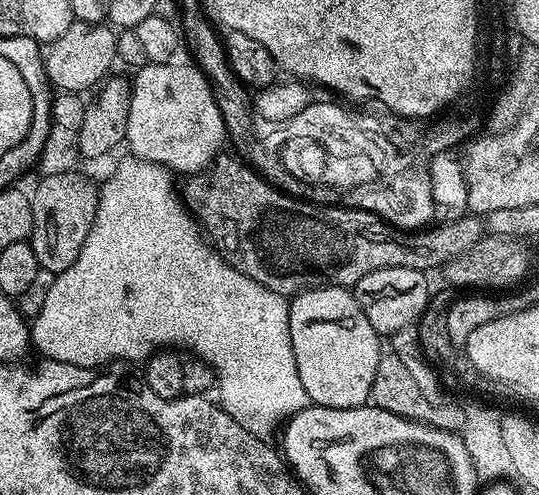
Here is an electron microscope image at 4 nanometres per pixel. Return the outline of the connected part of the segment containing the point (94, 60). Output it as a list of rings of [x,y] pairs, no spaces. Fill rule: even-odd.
[[[74,20],[64,35],[48,45],[44,53],[44,60],[46,62],[44,76],[55,90],[63,93],[85,94],[86,89],[92,88],[94,84],[97,86],[107,76],[105,73],[113,65],[116,65],[118,61],[118,37],[109,24],[93,25]]]

